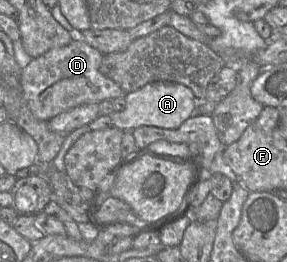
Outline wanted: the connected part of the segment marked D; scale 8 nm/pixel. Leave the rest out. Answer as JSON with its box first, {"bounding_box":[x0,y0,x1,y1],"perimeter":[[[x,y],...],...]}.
{"bounding_box":[20,40,126,122],"perimeter":[[[72,40],[68,45],[53,48],[32,58],[22,70],[20,84],[27,106],[39,120],[48,122],[58,114],[84,104],[99,104],[126,94],[113,80],[99,71],[103,54],[82,40]]]}

